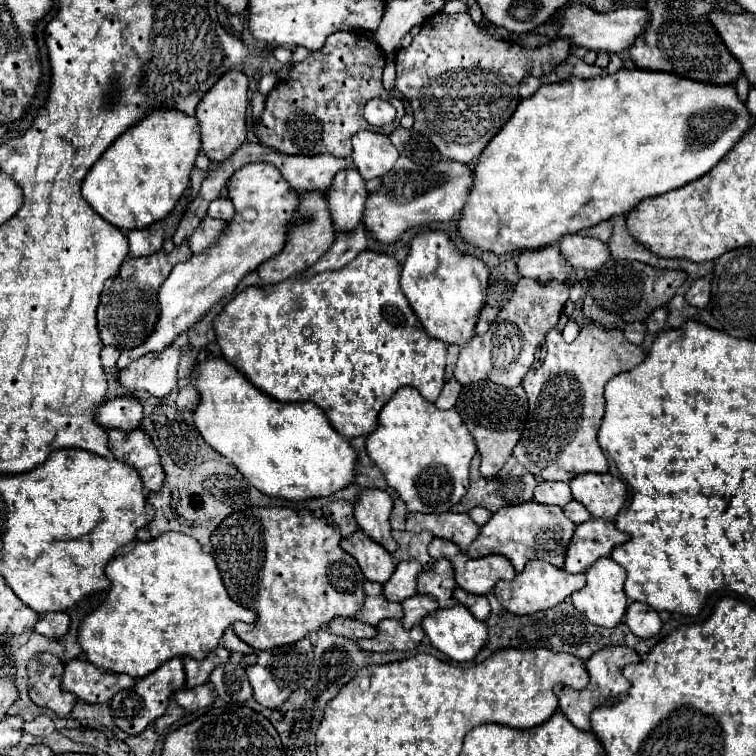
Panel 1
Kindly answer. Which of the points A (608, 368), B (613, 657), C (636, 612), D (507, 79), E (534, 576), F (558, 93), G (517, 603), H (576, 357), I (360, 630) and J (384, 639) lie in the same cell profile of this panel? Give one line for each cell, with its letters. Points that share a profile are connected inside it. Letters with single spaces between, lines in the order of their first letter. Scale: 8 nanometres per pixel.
A H
B
C
D
E G
F
I
J

